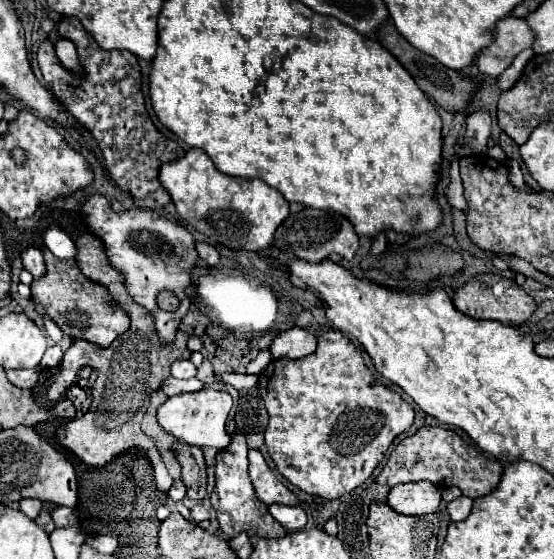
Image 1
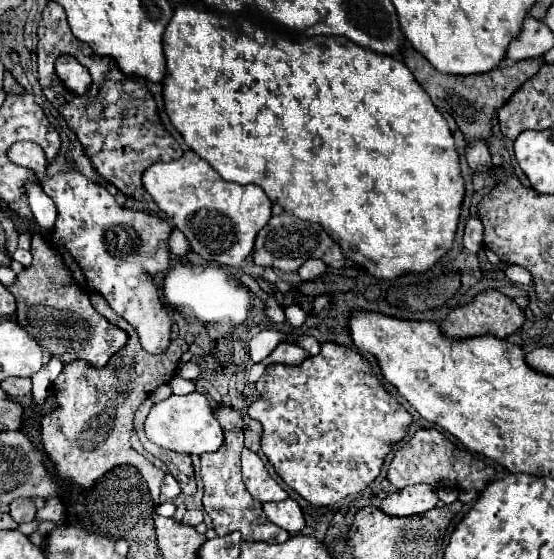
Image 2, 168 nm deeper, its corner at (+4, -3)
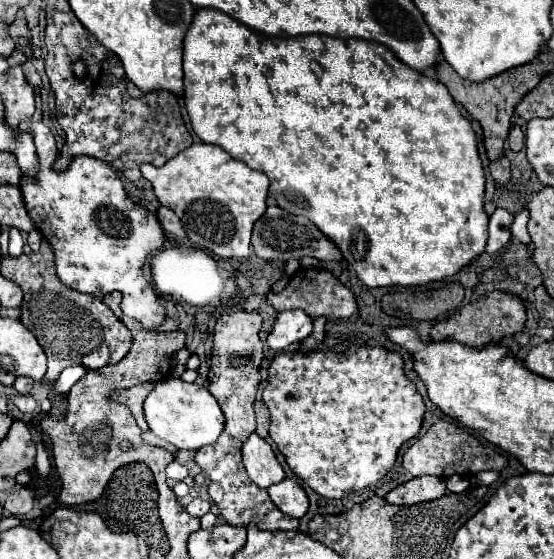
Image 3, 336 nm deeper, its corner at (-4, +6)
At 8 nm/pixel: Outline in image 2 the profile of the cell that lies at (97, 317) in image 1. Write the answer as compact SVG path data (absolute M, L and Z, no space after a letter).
M41 234L31 236L31 254L33 264L25 268L13 284L7 284L9 292L17 300L17 324L63 364L85 360L95 368L105 368L109 358L125 346L127 334L121 332L121 328L111 326L91 306L89 294L75 286L61 256L43 240Z

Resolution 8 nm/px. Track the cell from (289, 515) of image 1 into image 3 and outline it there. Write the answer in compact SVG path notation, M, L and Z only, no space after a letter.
M283 479L281 483L275 483L273 487L267 489L267 493L271 501L279 507L279 511L285 513L287 517L301 519L309 509L309 499L303 487L293 479Z

